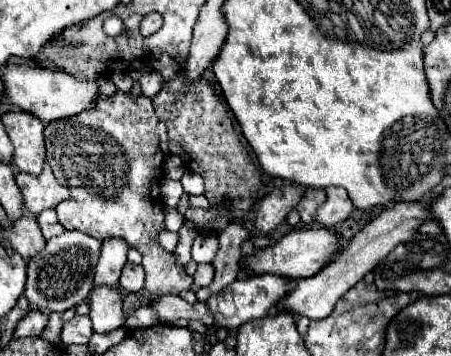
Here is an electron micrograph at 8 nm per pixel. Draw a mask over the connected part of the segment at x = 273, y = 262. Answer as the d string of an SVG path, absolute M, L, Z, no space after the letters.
M311 228L311 230L295 230L283 236L279 242L271 244L269 248L259 250L253 260L247 260L253 274L277 274L291 280L315 276L323 266L327 266L335 254L339 252L339 236L327 228Z

